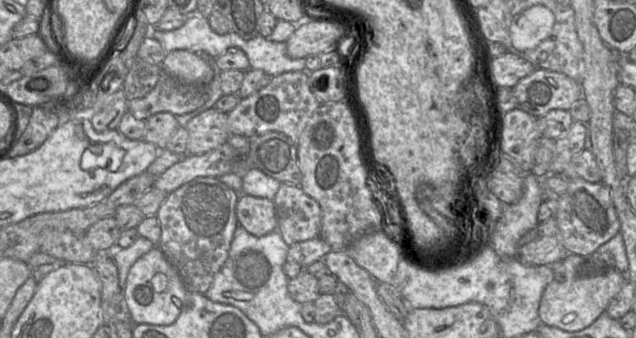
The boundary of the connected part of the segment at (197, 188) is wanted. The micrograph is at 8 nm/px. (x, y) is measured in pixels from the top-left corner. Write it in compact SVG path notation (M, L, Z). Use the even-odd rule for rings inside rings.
M197 177L169 193L156 214L161 225L158 246L177 270L188 292L205 294L229 256L238 227L237 193L218 177Z

